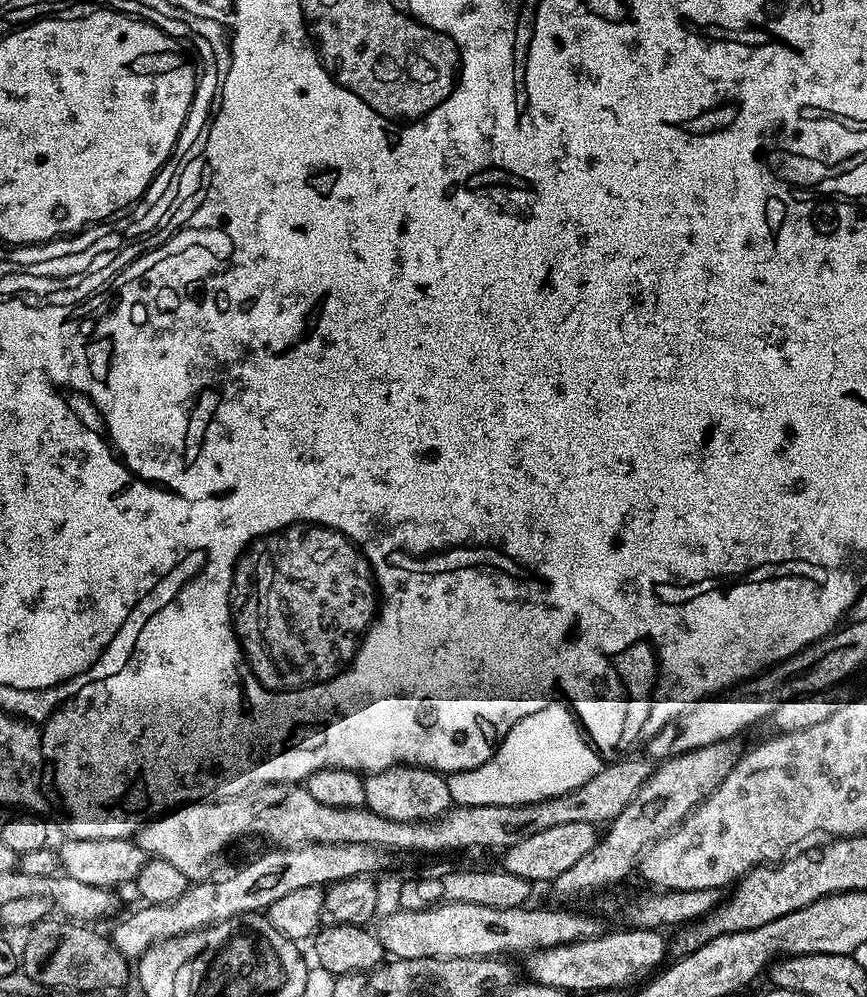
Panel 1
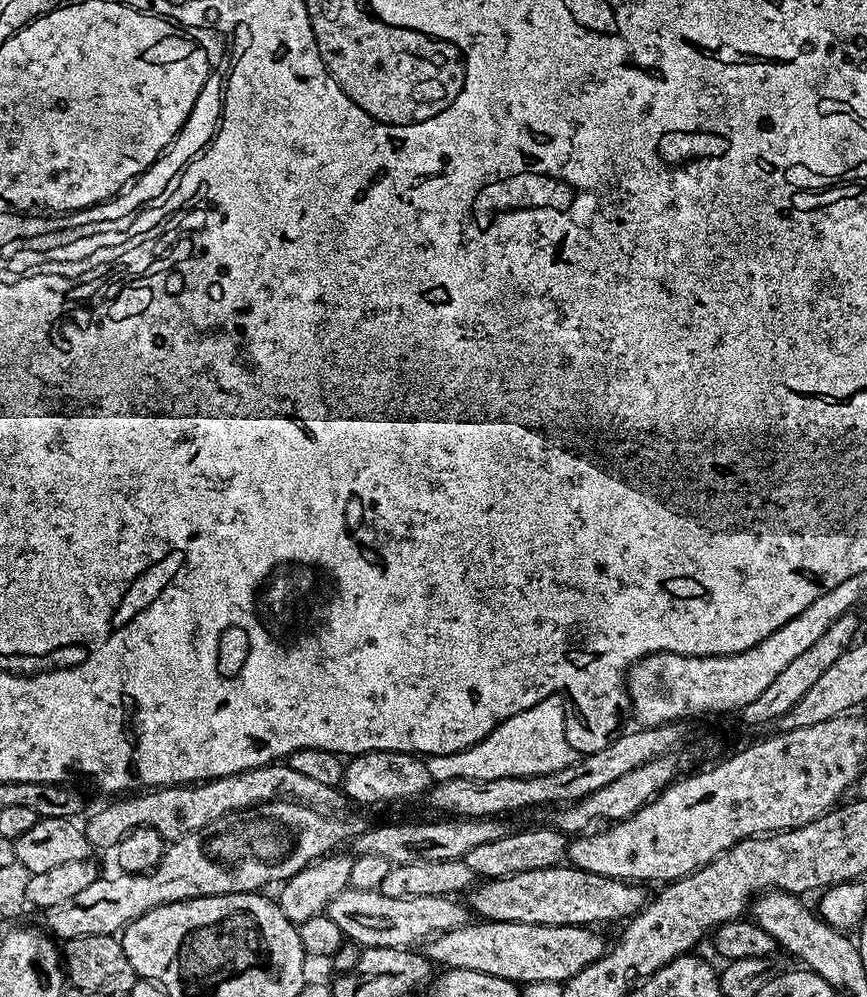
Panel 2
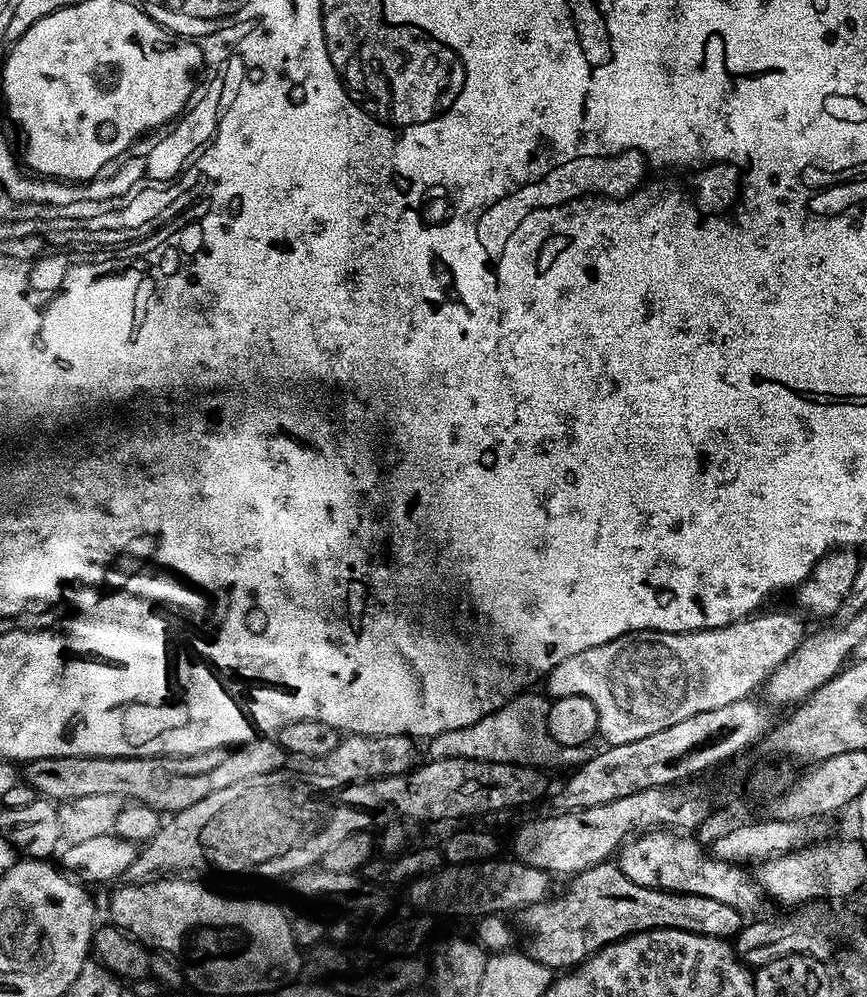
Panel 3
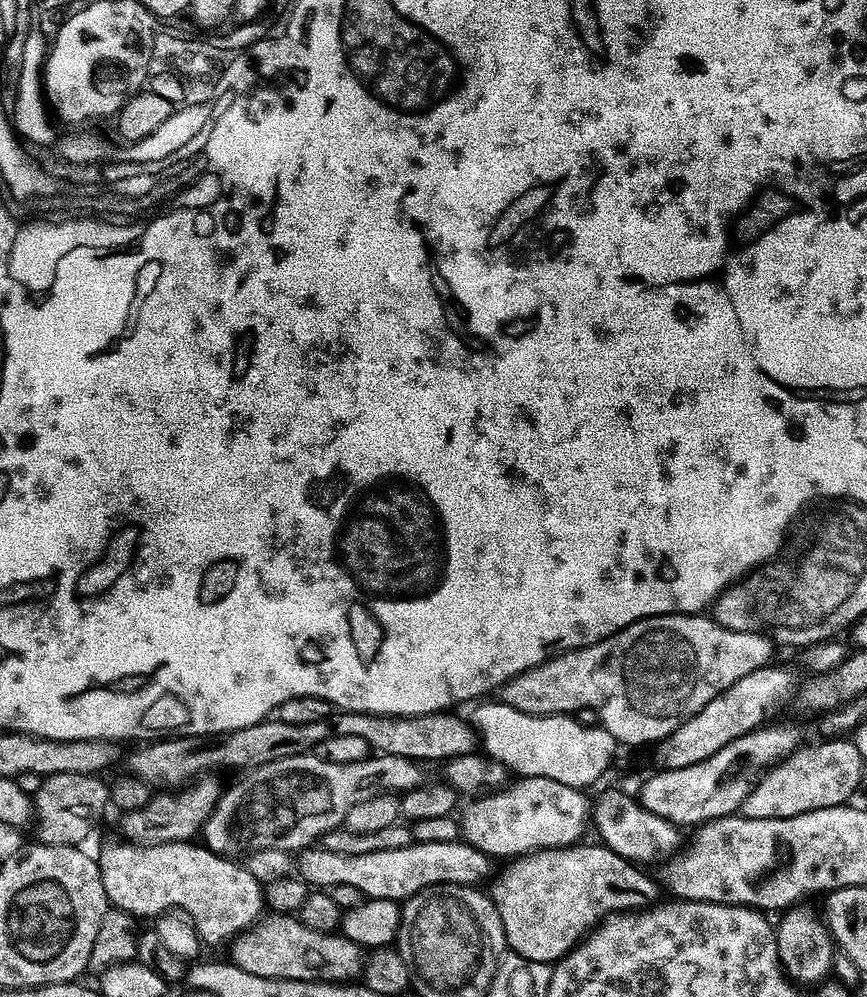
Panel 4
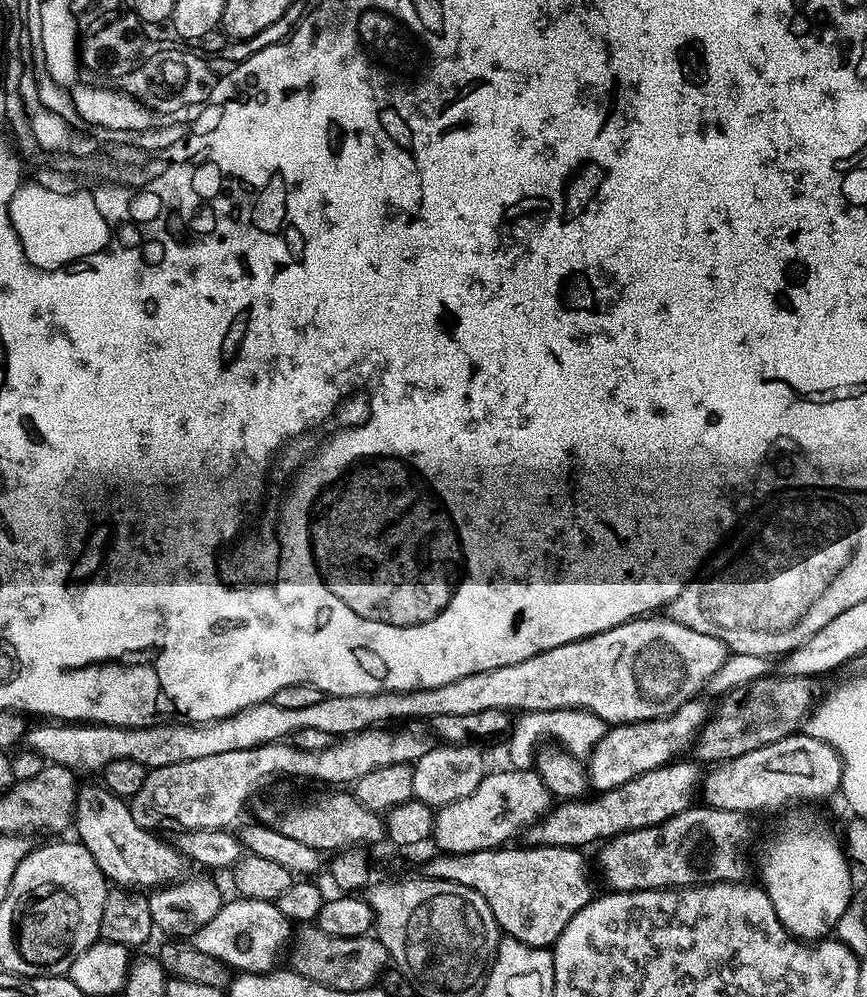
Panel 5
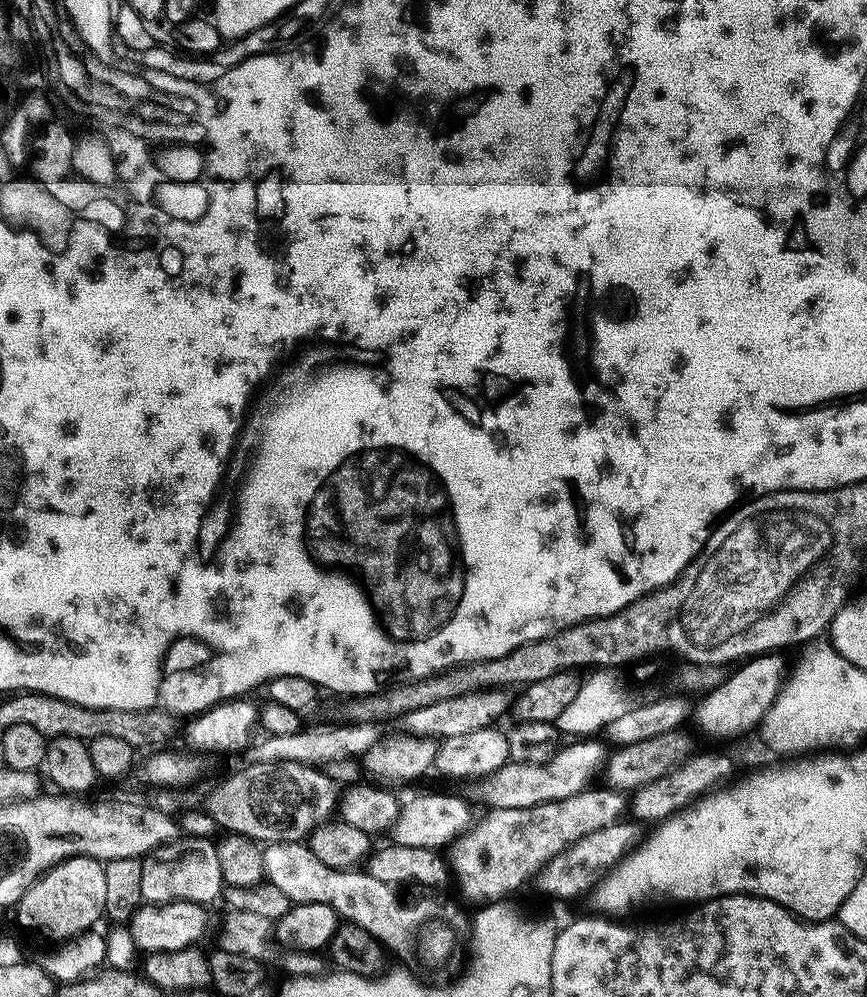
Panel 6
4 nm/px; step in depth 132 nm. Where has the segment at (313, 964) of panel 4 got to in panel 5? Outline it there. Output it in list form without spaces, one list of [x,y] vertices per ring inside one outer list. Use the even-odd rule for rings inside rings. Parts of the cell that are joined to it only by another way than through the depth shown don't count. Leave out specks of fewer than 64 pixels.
[[[233,899],[224,902],[214,918],[199,925],[192,932],[190,947],[194,951],[200,951],[210,958],[217,959],[221,964],[240,974],[245,972],[265,974],[273,971],[293,939],[292,921],[280,913],[275,902]],[[280,951],[282,951],[281,956]]]

